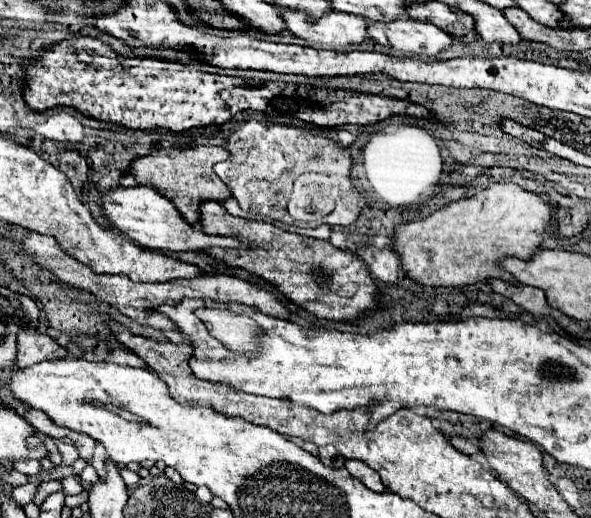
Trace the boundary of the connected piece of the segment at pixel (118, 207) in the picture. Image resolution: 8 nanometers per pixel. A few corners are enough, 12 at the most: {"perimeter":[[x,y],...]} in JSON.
{"perimeter":[[148,186],[102,198],[108,220],[150,250],[244,248],[190,226]]}

